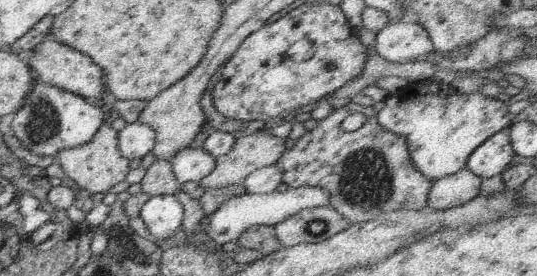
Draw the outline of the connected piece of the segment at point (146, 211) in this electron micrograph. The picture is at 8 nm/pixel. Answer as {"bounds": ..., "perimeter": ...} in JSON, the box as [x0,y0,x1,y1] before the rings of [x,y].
{"bounds":[139,195,184,240],"perimeter":[[[173,195],[152,196],[141,208],[139,216],[152,239],[167,240],[183,229],[184,208]]]}

